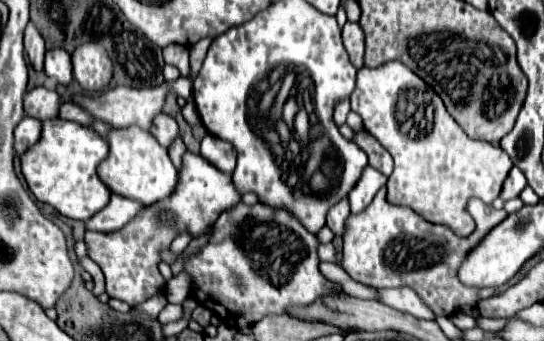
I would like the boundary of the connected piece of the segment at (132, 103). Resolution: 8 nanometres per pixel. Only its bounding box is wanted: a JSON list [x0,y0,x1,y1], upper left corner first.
[74,77,192,129]

